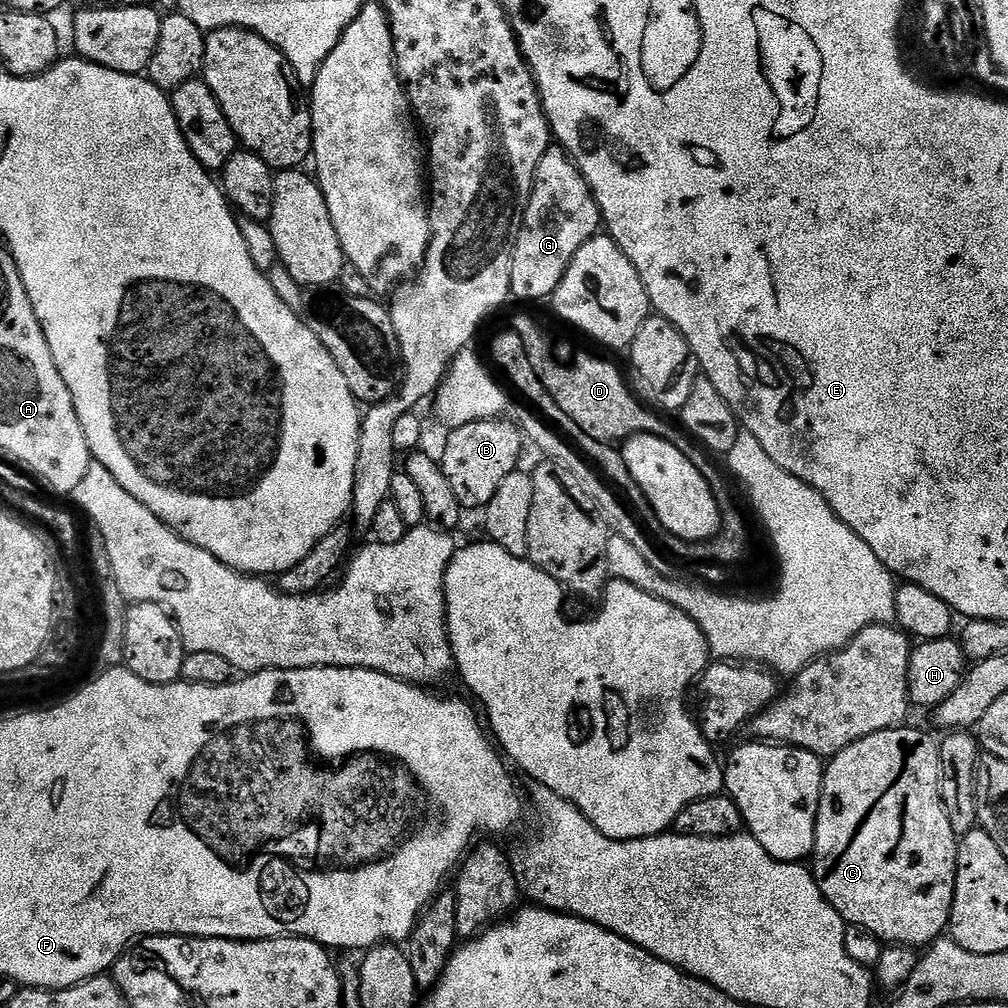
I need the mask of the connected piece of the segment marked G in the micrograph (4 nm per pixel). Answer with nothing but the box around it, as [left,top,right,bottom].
[512,147,601,301]

